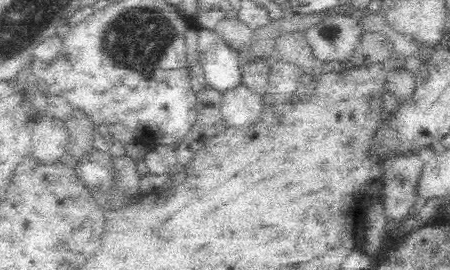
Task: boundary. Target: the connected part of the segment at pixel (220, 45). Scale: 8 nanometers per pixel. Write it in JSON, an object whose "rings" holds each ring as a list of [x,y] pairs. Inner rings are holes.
{"rings":[[[197,28],[197,65],[201,65],[204,73],[204,81],[207,87],[213,91],[225,93],[242,83],[242,69],[240,68],[241,54],[228,46],[224,39],[215,30]]]}

